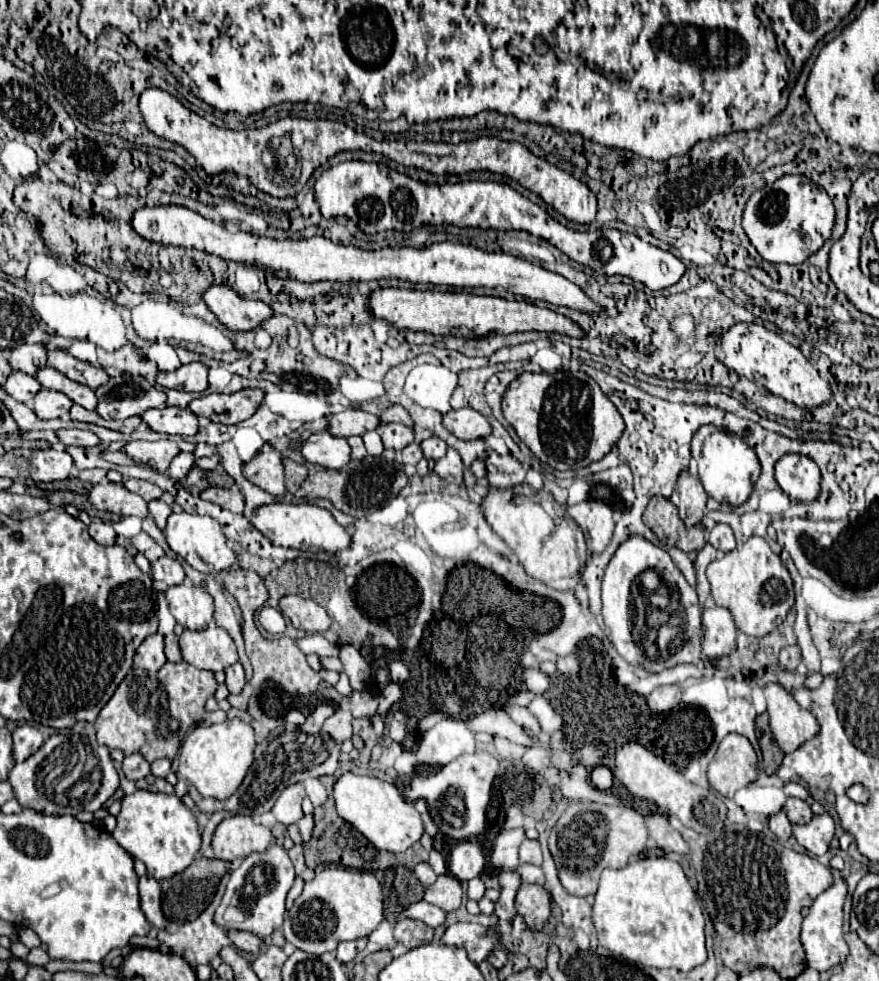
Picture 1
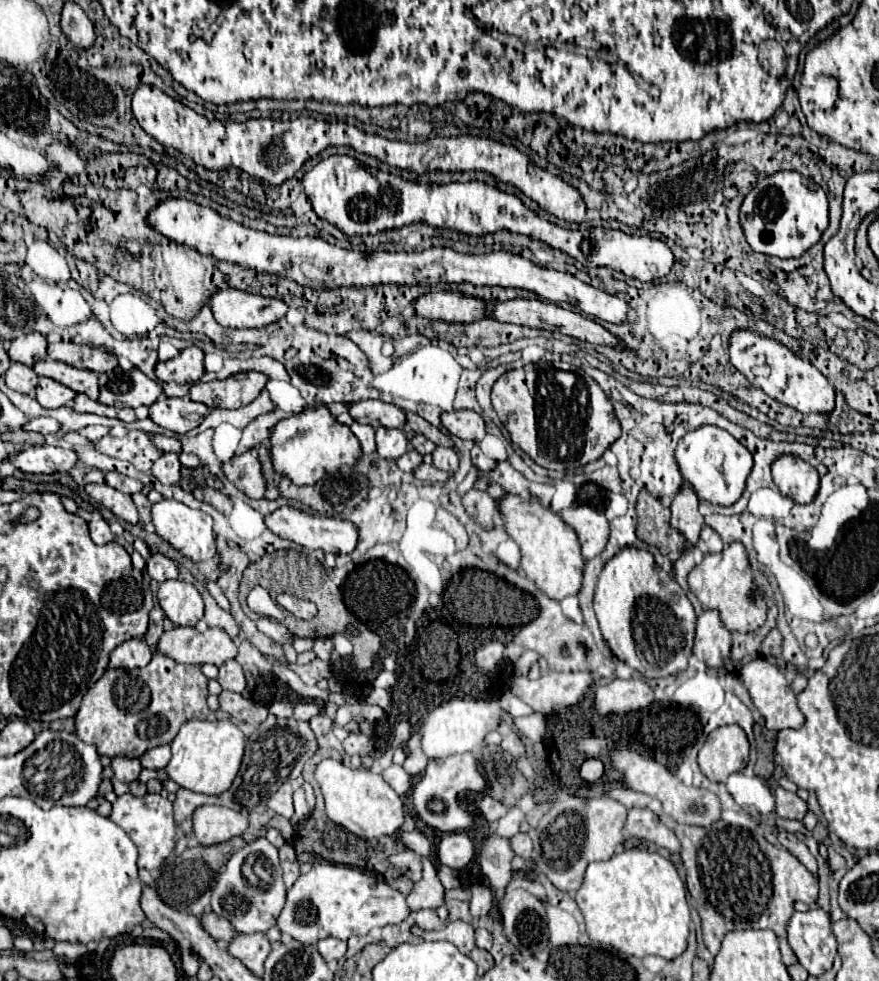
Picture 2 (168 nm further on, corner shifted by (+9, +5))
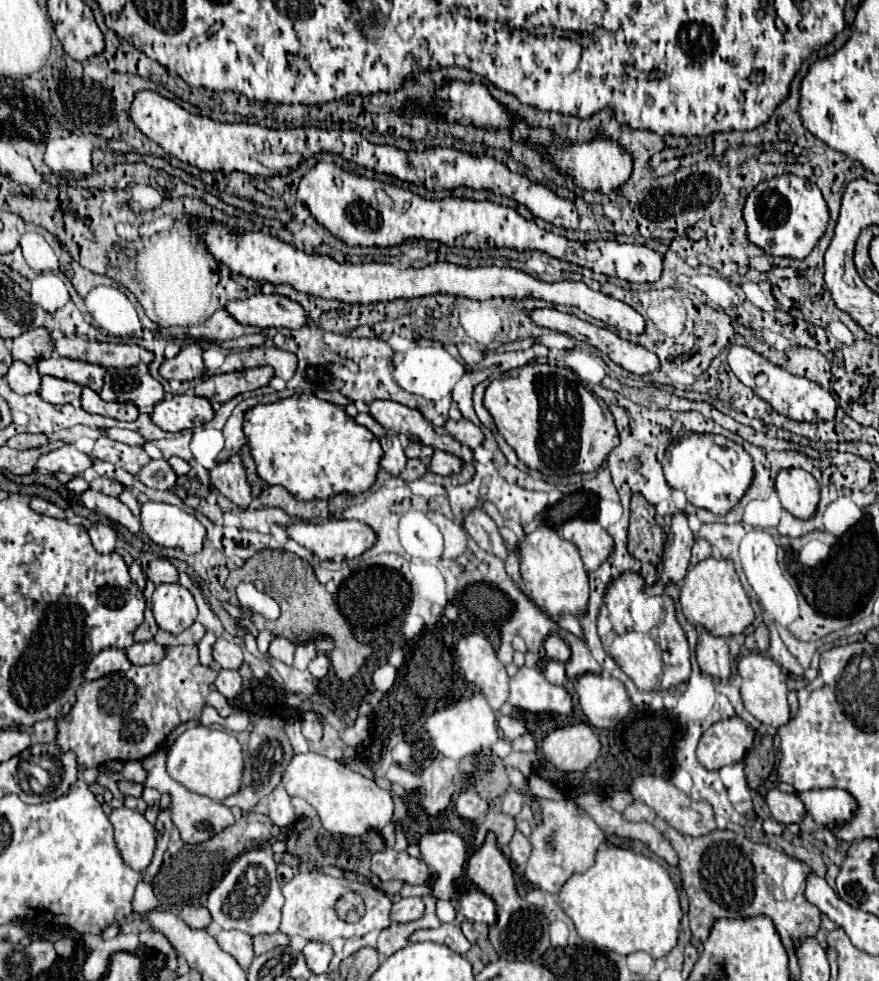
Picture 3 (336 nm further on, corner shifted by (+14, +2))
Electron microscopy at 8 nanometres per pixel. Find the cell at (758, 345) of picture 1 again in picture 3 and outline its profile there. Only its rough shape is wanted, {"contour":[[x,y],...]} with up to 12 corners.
{"contour":[[732,345],[728,365],[792,421],[832,421],[826,389]]}

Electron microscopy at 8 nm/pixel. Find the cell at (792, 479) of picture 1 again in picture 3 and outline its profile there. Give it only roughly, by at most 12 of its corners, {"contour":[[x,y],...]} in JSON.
{"contour":[[804,469],[776,477],[782,507],[810,519],[820,501],[816,479]]}

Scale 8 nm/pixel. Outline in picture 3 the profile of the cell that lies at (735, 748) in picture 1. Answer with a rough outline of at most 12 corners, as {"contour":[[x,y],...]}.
{"contour":[[740,717],[714,723],[698,761],[722,769],[746,757],[754,731]]}

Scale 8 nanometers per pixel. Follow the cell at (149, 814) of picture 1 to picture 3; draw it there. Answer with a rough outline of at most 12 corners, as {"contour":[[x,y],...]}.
{"contour":[[114,809],[114,843],[124,863],[146,869],[156,847],[142,813]]}

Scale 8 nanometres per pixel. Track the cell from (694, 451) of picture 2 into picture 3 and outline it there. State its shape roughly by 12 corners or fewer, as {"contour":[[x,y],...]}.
{"contour":[[712,433],[670,443],[664,475],[700,509],[732,511],[752,457]]}

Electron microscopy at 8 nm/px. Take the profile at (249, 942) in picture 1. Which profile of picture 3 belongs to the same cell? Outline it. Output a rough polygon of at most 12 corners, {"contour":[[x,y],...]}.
{"contour":[[186,905],[180,917],[194,929],[204,929],[212,921],[202,905]]}

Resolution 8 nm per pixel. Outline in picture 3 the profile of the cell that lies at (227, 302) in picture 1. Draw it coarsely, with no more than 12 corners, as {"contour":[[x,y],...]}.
{"contour":[[284,295],[226,305],[244,325],[300,329],[304,307]]}

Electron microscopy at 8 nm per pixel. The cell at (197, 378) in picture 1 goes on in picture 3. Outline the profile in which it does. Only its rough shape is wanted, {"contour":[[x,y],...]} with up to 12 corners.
{"contour":[[190,343],[162,363],[164,379],[200,379],[206,367],[202,347]]}

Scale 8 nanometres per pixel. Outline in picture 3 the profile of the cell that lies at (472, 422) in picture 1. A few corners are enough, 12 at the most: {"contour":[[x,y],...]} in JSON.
{"contour":[[448,419],[446,433],[476,449],[484,433],[468,419]]}

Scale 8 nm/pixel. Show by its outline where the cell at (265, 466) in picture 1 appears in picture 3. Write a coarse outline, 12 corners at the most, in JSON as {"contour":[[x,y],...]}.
{"contour":[[238,455],[218,463],[210,481],[234,505],[252,501]]}

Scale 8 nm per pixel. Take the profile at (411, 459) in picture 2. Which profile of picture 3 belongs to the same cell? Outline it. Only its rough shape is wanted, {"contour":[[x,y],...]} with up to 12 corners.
{"contour":[[408,459],[400,473],[406,483],[424,477],[426,465],[420,459]]}

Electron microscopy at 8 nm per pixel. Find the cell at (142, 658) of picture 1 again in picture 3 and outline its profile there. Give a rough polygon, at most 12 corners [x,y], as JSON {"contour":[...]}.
{"contour":[[104,649],[90,661],[84,679],[130,669],[124,651]]}

